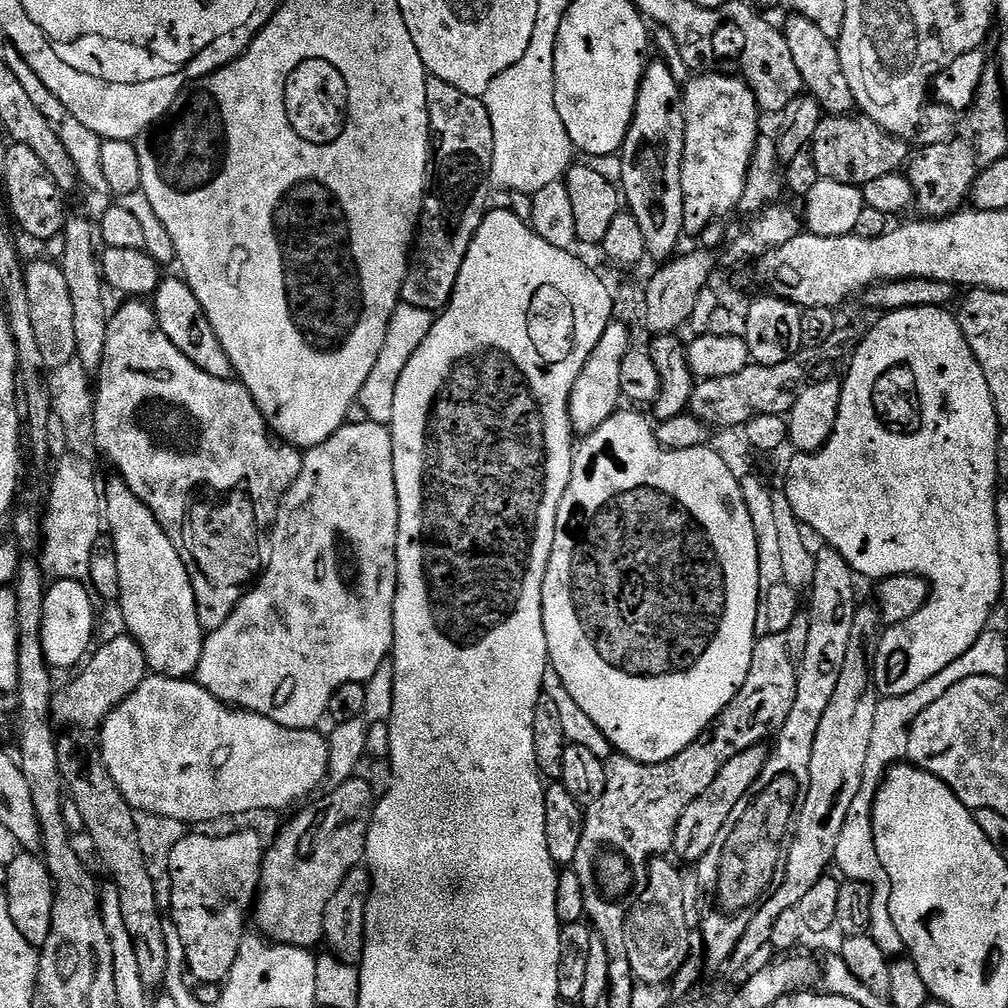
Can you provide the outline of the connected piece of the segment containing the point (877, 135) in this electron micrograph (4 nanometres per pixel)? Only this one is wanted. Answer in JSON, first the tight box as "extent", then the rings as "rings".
{"extent":[810,114,909,186],"rings":[[[863,114],[825,115],[818,130],[814,131],[810,145],[812,161],[820,179],[857,186],[874,182],[874,178],[883,178],[891,172],[900,172],[909,163],[908,148],[909,141],[892,136],[886,130],[882,130],[878,122]]]}

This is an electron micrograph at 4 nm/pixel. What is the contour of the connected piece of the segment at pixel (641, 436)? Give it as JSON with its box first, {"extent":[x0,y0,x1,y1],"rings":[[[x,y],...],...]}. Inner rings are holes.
{"extent":[542,410,762,764],"rings":[[[618,410],[613,416],[606,418],[606,422],[602,422],[602,426],[598,426],[592,432],[587,433],[581,439],[584,441],[581,444],[579,441],[578,447],[575,449],[572,457],[570,482],[566,486],[566,494],[562,494],[562,502],[558,506],[558,518],[554,530],[554,546],[550,554],[546,578],[542,582],[542,622],[546,630],[549,665],[554,670],[558,670],[558,678],[562,678],[562,686],[566,686],[566,690],[570,690],[570,698],[574,698],[574,702],[578,702],[578,706],[582,706],[586,718],[590,718],[590,722],[594,722],[594,726],[598,726],[598,730],[602,730],[602,734],[606,734],[606,738],[619,755],[629,756],[631,760],[637,760],[643,764],[661,764],[670,758],[674,758],[682,750],[686,750],[686,746],[690,746],[703,732],[707,732],[722,709],[739,694],[740,687],[746,682],[748,671],[752,665],[752,651],[757,641],[755,618],[758,615],[759,604],[762,600],[760,583],[758,582],[758,541],[754,538],[754,527],[753,523],[750,522],[750,511],[746,510],[745,499],[740,497],[739,479],[733,475],[729,466],[722,462],[722,458],[715,453],[712,447],[701,446],[687,448],[686,450],[666,449],[656,440],[653,425],[648,425],[646,417],[639,416],[636,412],[624,411]]]}

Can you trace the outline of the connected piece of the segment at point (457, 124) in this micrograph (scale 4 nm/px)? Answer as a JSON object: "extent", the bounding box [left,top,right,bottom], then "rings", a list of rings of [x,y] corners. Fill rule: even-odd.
{"extent":[400,75,494,314],"rings":[[[429,75],[426,82],[426,106],[432,131],[426,195],[400,299],[410,306],[418,306],[418,310],[436,314],[450,302],[458,282],[458,270],[466,262],[466,250],[470,250],[470,242],[490,208],[488,188],[492,179],[494,126],[490,126],[490,114],[481,97],[465,94],[458,86],[450,86],[450,82],[442,82],[437,76]]]}

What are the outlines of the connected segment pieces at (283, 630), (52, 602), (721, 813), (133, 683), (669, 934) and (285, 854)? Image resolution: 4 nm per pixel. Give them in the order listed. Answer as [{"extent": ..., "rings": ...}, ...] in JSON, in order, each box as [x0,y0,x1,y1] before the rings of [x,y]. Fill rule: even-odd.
[{"extent":[194,422,398,729],"rings":[[[346,422],[326,442],[307,449],[303,453],[304,465],[290,490],[278,501],[276,529],[272,532],[272,549],[266,552],[266,567],[262,575],[249,587],[238,606],[220,627],[207,633],[204,638],[202,658],[194,673],[195,683],[200,684],[216,700],[245,712],[270,718],[287,728],[315,729],[320,719],[328,716],[330,698],[338,686],[368,683],[368,679],[392,655],[394,642],[394,602],[398,586],[398,490],[394,482],[394,446],[392,433],[383,424],[352,424]]]},{"extent":[42,580,96,670],"rings":[[[58,580],[47,585],[42,606],[42,650],[46,654],[48,667],[53,670],[83,665],[86,657],[93,651],[92,635],[96,632],[96,608],[92,605],[93,593],[83,580]]]},{"extent":[672,744,769,862],"rings":[[[755,744],[750,750],[742,750],[742,754],[730,758],[730,762],[726,762],[726,766],[718,770],[718,778],[714,778],[714,782],[710,782],[710,786],[706,786],[706,790],[702,790],[702,794],[698,794],[698,798],[694,798],[690,806],[686,806],[682,818],[678,818],[672,843],[672,852],[675,855],[680,855],[684,860],[698,862],[707,854],[710,846],[714,846],[714,838],[718,838],[722,826],[726,826],[730,810],[734,810],[738,802],[742,802],[742,798],[748,793],[758,774],[762,774],[768,761],[768,754],[769,749],[764,744]]]},{"extent":[51,634,150,730],"rings":[[[127,634],[116,636],[104,645],[97,647],[87,657],[86,667],[81,676],[76,676],[64,689],[57,691],[52,698],[51,719],[60,724],[68,724],[72,730],[96,730],[113,710],[130,694],[142,686],[150,674],[150,669],[138,642]]]},{"extent":[624,858,694,986],"rings":[[[668,858],[653,859],[648,866],[648,884],[644,893],[624,918],[626,954],[637,981],[648,986],[663,985],[672,981],[686,962],[694,945],[692,932],[688,929],[687,899],[681,869],[676,869]]]},{"extent":[254,778,374,949],"rings":[[[353,778],[333,787],[329,796],[313,799],[299,809],[300,813],[281,830],[276,841],[267,845],[264,869],[260,872],[260,891],[256,893],[254,924],[273,944],[285,944],[295,948],[315,949],[315,944],[325,939],[326,910],[334,894],[348,877],[348,872],[361,867],[365,859],[366,838],[372,821],[374,795],[367,779]]]}]

